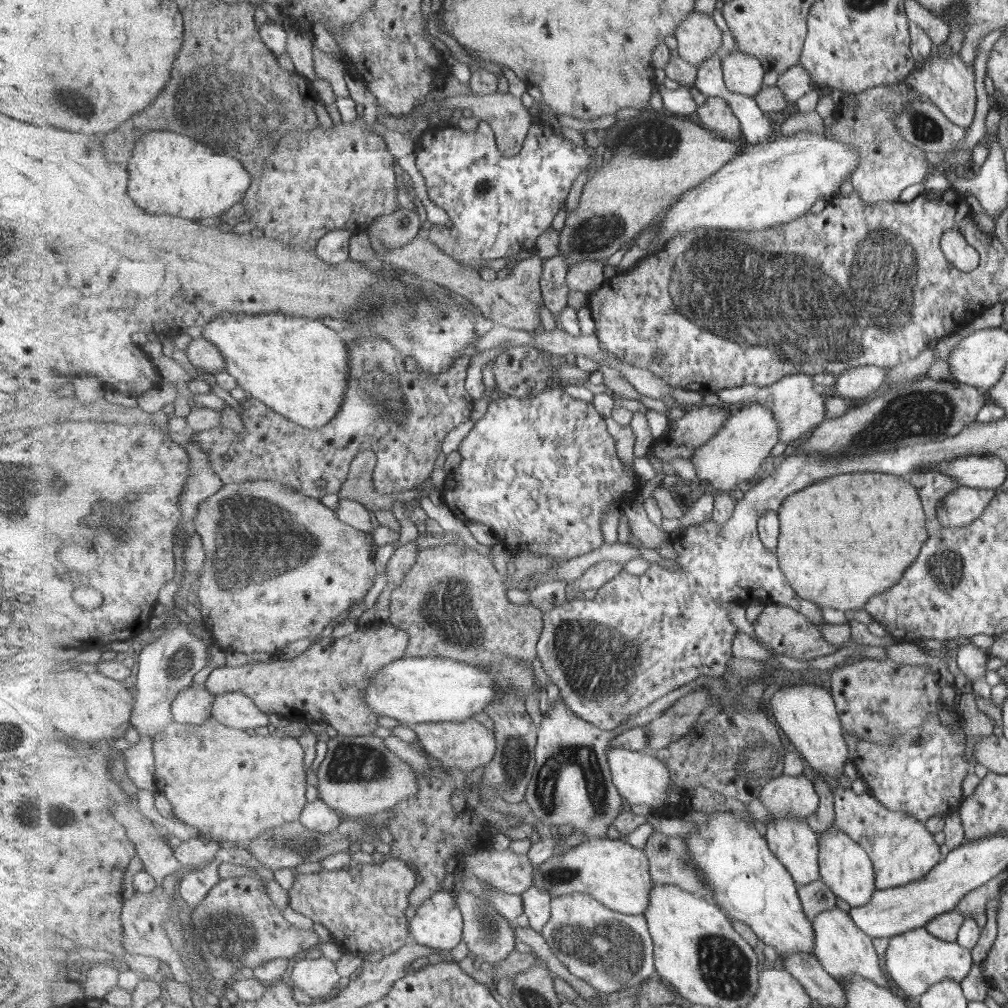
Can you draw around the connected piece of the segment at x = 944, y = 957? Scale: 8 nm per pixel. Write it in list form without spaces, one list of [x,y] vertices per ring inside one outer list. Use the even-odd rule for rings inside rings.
[[[924,927],[890,937],[885,957],[886,968],[894,987],[908,1000],[917,999],[944,978],[952,978],[954,982],[959,983],[972,967],[970,949],[962,948],[956,941],[944,942],[943,939],[930,934]]]

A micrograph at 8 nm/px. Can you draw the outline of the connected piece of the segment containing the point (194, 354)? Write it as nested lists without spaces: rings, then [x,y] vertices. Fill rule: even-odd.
[[[203,335],[191,342],[187,355],[191,364],[202,367],[213,374],[226,371],[228,368],[228,361],[226,361],[226,355],[222,353],[222,349]]]

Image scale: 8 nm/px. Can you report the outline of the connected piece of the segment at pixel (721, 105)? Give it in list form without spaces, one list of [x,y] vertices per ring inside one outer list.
[[[709,97],[708,102],[703,104],[703,107],[700,107],[697,112],[706,128],[714,130],[727,142],[745,143],[740,118],[736,116],[732,106],[726,102],[726,98]]]

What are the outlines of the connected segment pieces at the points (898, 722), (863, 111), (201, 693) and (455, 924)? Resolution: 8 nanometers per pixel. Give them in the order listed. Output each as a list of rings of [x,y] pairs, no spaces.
[[[890,658],[883,662],[852,659],[834,669],[832,673],[832,692],[843,720],[843,728],[846,734],[850,733],[857,740],[865,738],[867,742],[873,742],[873,744],[889,744],[908,731],[920,730],[928,713],[938,714],[940,711],[936,708],[938,708],[938,696],[942,688],[936,686],[936,676],[929,667],[905,666],[894,663]]]
[[[908,78],[892,84],[878,86],[864,92],[852,93],[852,100],[842,109],[836,109],[834,123],[828,131],[828,138],[845,144],[852,144],[863,156],[859,170],[852,176],[857,191],[867,204],[895,202],[908,190],[908,186],[923,183],[926,174],[932,168],[924,153],[916,146],[905,142],[896,131],[893,118],[907,106],[908,103],[921,101],[921,93],[908,84]]]
[[[191,686],[174,701],[175,720],[183,724],[201,726],[213,716],[216,701],[216,694],[210,693],[205,686]]]
[[[442,890],[429,898],[411,921],[413,941],[435,949],[460,946],[465,936],[465,916],[459,898],[451,890]]]

